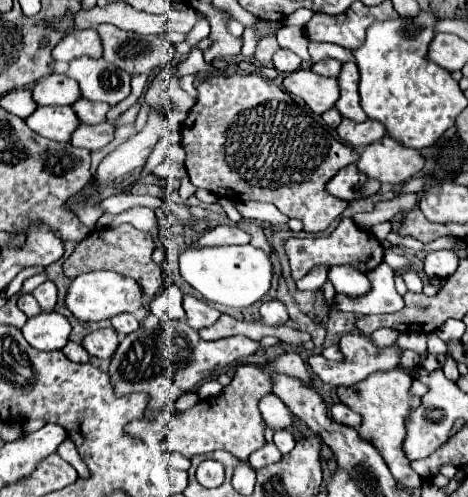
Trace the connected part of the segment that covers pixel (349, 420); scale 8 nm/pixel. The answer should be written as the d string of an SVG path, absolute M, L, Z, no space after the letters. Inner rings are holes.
M333 404L330 408L331 418L339 424L345 424L345 426L351 426L351 428L357 428L357 424L361 422L361 416L357 416L349 406L345 404Z

